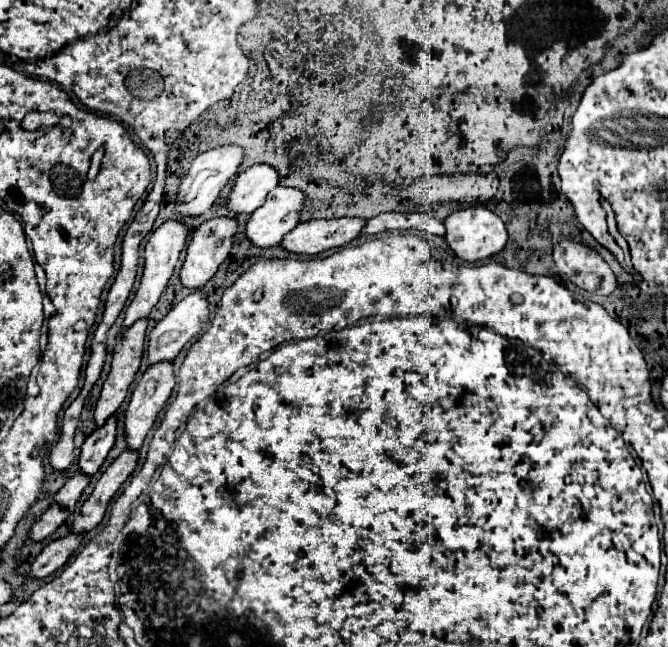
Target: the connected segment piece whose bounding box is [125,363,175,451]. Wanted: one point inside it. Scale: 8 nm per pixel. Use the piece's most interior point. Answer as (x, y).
(152, 392)

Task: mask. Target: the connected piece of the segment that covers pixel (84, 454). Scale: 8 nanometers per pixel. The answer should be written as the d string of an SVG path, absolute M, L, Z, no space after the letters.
M109 417L107 423L99 429L95 429L85 443L81 445L81 453L79 453L79 471L85 475L95 475L101 467L101 463L105 461L109 449L115 443L115 427L117 427L117 419Z

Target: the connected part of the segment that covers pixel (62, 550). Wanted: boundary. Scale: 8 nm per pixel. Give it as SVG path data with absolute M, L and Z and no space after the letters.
M69 533L63 539L51 541L35 557L35 561L31 563L31 569L29 569L27 575L33 577L33 579L45 579L45 577L49 577L51 573L55 573L57 569L61 569L67 563L67 559L79 547L79 543L81 543L81 535L75 535L75 533Z

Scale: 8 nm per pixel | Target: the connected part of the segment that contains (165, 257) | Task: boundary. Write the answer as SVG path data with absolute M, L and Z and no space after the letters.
M167 221L163 223L159 229L155 229L145 245L145 269L143 269L143 275L141 275L141 281L139 281L139 289L135 293L135 299L131 301L127 313L125 313L125 319L123 319L123 325L121 325L121 331L127 331L135 321L139 319L145 319L149 317L151 309L157 305L161 293L165 291L167 287L167 281L177 265L177 259L185 247L185 239L187 239L187 227L179 221Z

